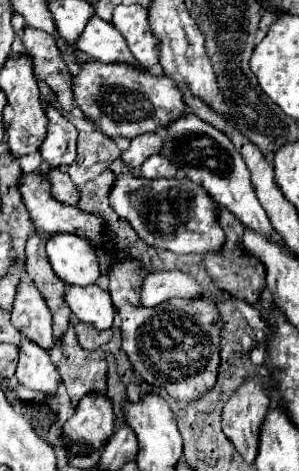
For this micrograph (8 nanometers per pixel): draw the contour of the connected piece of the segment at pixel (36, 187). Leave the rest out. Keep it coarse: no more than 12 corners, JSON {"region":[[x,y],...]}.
{"region":[[38,168],[20,192],[36,228],[102,240],[100,216],[56,202]]}

